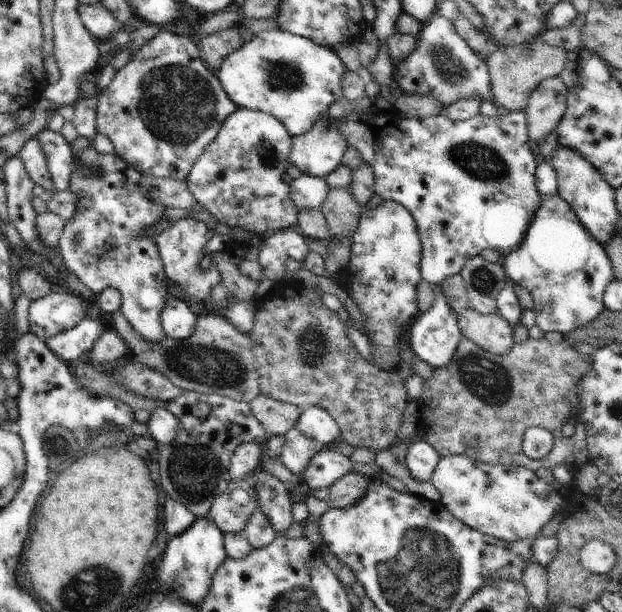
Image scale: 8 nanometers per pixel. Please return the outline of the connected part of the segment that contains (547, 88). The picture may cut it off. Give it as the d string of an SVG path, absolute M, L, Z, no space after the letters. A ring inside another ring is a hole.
M563 76L545 79L533 90L524 109L531 141L545 140L548 134L556 130L566 111L567 95L567 80Z

